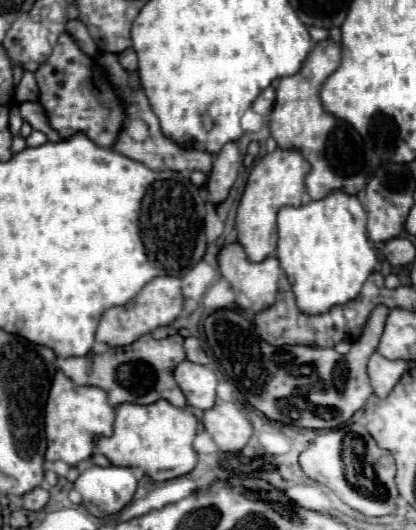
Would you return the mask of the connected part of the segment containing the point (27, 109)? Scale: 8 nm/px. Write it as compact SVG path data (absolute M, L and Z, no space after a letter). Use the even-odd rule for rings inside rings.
M22 103L22 105L20 105L20 115L22 115L22 119L28 121L34 129L46 133L46 135L48 135L48 141L62 141L62 137L60 137L54 129L50 129L50 125L48 125L48 121L46 121L46 113L44 113L44 109L42 109L38 103Z

